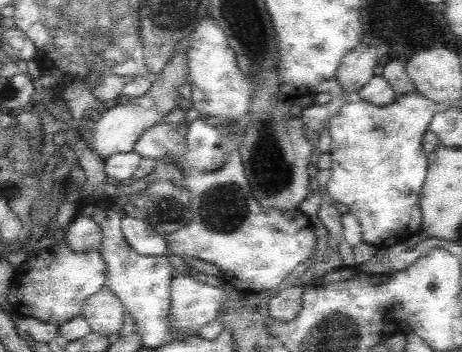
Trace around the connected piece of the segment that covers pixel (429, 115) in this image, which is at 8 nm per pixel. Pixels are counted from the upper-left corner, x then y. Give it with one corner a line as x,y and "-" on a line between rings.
417,91
411,93
411,95
399,95
397,98
398,99
390,105
378,107
362,101
358,97
353,97
351,101
341,107
339,114
335,115
335,118
332,118
331,122
327,125
327,129
329,129
330,136
332,137
329,154
331,171
333,173
331,173
331,178
326,185
326,191
343,210
357,215
359,222
361,222
361,230
363,230
362,241
375,246
377,249
387,249
388,247
393,247
396,243
405,243
409,237
413,236
415,233
420,233
421,214
418,199
421,195
421,189
423,189
423,183
425,183
425,177
427,177
427,157
423,155
422,137
425,131
427,131
431,119
433,119
440,108
439,105
423,97
423,95

